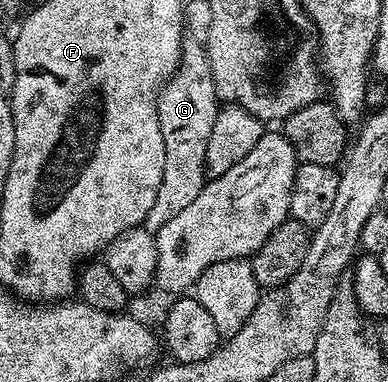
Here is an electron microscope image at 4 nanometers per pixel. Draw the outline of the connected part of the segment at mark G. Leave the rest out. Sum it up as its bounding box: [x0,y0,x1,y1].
[144,39,222,230]

